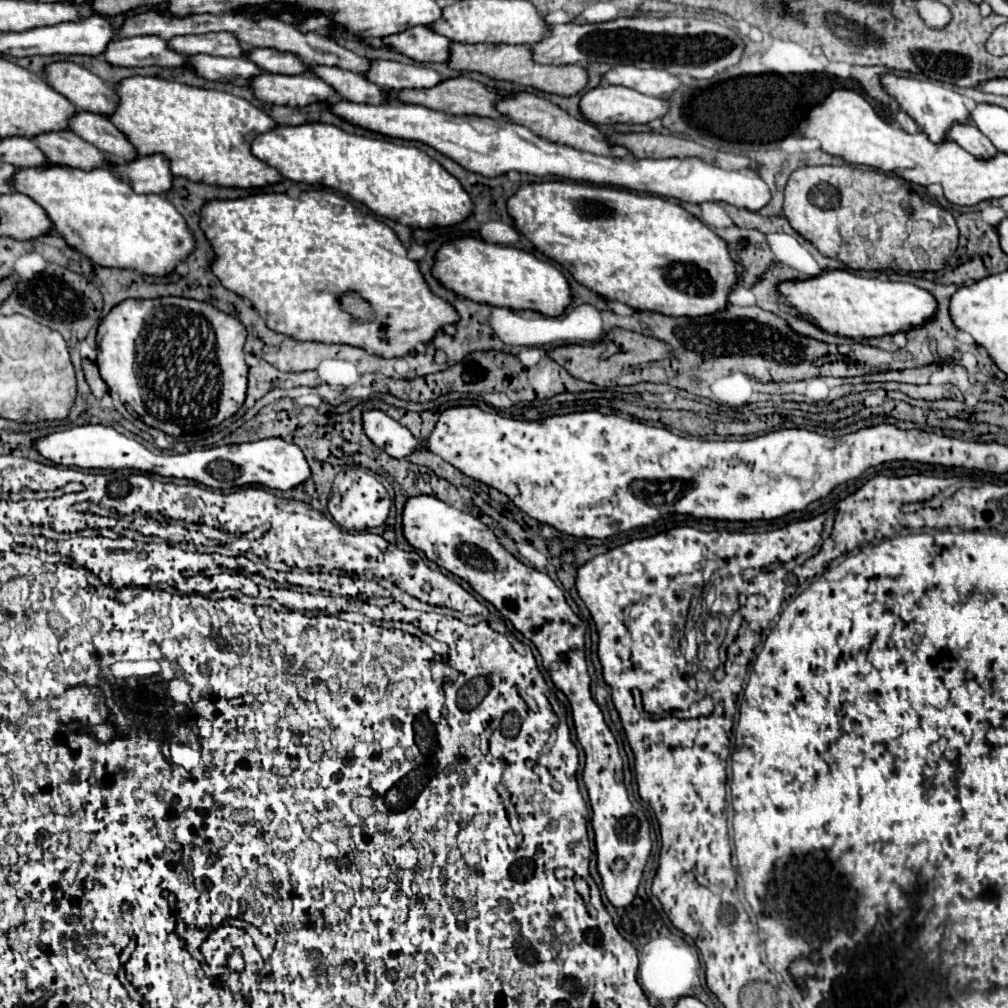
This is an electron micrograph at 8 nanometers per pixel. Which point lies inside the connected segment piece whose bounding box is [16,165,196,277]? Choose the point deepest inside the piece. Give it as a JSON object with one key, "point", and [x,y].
{"point":[99,214]}

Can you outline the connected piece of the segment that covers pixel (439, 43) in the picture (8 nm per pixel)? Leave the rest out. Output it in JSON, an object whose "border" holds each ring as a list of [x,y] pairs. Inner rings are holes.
{"border":[[[410,27],[408,31],[388,35],[382,39],[382,43],[400,53],[406,55],[418,63],[442,63],[448,61],[448,39],[434,33],[428,27]]]}

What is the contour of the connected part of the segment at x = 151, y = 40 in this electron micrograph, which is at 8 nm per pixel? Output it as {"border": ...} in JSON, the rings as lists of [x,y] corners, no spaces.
{"border":[[[156,35],[110,41],[104,57],[110,65],[118,67],[180,67],[186,63],[184,55],[170,51],[168,43]]]}

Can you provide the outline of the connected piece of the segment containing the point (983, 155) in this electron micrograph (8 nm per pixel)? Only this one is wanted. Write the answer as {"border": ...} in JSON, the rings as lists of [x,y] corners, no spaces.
{"border":[[[954,125],[948,135],[952,141],[956,141],[962,149],[966,149],[976,159],[988,161],[998,155],[998,149],[974,125]]]}

